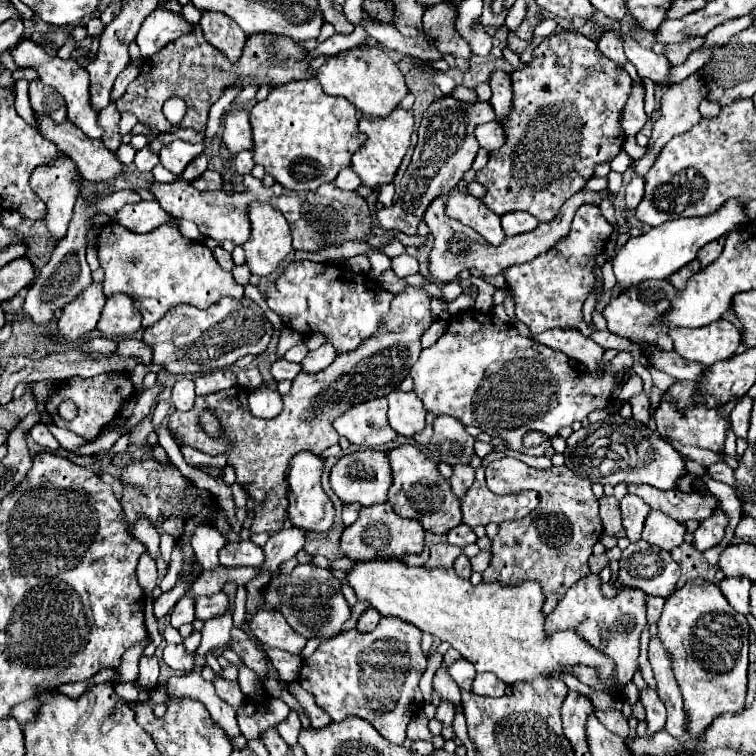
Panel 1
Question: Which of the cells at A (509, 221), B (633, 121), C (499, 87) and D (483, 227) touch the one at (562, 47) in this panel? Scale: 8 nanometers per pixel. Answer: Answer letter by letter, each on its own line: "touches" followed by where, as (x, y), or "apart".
A: touches (523, 211)
B: touches (622, 109)
C: touches (512, 99)
D: touches (490, 208)

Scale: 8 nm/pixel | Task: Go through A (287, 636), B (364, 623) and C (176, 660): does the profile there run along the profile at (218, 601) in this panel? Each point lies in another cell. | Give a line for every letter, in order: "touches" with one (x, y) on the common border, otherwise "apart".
A: apart
B: apart
C: apart

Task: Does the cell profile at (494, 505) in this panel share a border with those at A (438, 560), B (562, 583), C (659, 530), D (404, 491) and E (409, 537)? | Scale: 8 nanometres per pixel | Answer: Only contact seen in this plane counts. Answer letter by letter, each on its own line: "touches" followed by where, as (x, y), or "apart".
A: apart
B: touches (510, 494)
C: apart
D: touches (460, 511)
E: apart

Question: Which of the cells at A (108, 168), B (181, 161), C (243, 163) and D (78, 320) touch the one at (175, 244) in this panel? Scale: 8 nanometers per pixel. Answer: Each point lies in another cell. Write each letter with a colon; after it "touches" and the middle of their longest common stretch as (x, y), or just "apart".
A: apart
B: apart
C: apart
D: touches (102, 291)

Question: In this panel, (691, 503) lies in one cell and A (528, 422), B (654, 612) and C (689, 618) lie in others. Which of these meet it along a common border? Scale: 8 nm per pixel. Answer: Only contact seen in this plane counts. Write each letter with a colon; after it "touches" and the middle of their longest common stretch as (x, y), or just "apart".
A: apart
B: apart
C: apart

